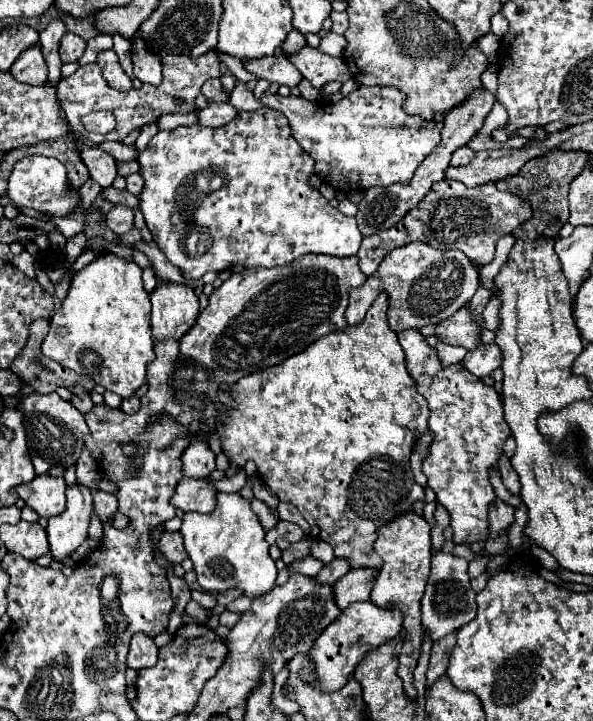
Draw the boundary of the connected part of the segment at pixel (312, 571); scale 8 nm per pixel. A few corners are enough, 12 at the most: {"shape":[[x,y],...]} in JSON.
{"shape":[[312,556],[290,564],[298,574],[316,576],[322,564]]}

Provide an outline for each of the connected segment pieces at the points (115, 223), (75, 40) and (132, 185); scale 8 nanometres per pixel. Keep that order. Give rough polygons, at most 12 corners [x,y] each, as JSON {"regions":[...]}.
{"regions":[[[114,206],[106,214],[106,226],[122,236],[134,226],[134,212]],[[66,34],[60,42],[60,60],[78,62],[86,42],[76,34]],[[140,174],[126,176],[126,190],[140,194],[144,180]]]}

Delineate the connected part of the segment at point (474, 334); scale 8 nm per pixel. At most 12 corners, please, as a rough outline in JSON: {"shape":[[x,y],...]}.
{"shape":[[470,304],[436,324],[440,342],[474,350],[482,328]]}

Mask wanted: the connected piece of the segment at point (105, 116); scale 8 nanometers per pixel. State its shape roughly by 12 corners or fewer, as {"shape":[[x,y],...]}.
{"shape":[[94,112],[82,122],[88,132],[108,134],[114,128],[110,112]]}

